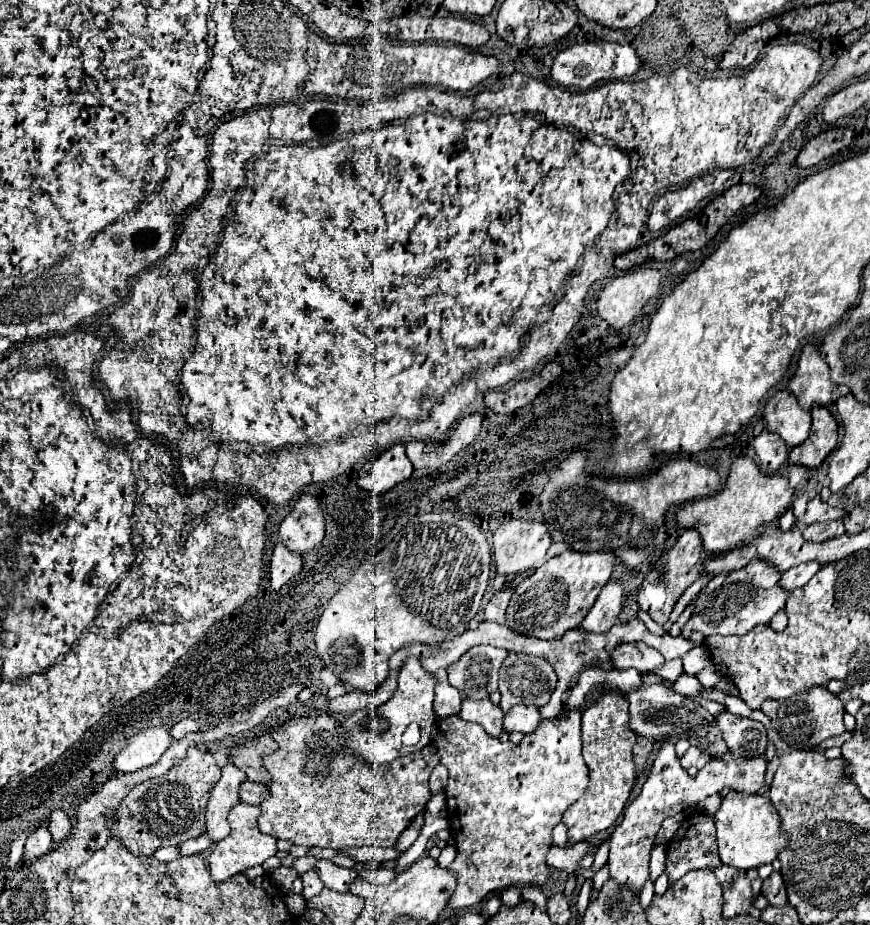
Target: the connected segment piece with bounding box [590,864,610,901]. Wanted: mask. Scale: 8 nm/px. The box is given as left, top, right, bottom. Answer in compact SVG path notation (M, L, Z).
M607 864L605 867L601 868L592 878L593 880L593 890L591 893L591 900L595 900L597 898L597 894L599 894L599 890L603 887L603 884L610 878L609 868Z

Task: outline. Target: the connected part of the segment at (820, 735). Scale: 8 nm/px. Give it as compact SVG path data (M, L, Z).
M811 686L803 692L797 692L795 696L787 698L779 706L779 718L777 718L777 732L785 744L797 750L807 750L831 736L839 736L845 732L843 726L843 702L831 694L827 688L821 686Z

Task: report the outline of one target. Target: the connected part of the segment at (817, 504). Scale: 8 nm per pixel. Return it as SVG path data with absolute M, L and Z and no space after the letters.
M815 496L809 500L807 504L807 510L801 518L797 518L797 526L809 526L809 524L815 524L815 522L831 522L831 520L839 520L843 518L843 512L839 512L837 508L831 508L827 506L821 496Z

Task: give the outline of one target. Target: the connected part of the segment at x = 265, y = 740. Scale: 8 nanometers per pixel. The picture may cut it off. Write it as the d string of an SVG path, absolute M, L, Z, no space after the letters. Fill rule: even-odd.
M261 734L251 742L245 742L241 746L231 748L231 762L247 774L249 780L267 784L267 772L263 772L263 764L259 764L259 756L271 752L275 748L275 740L271 740L271 734Z

